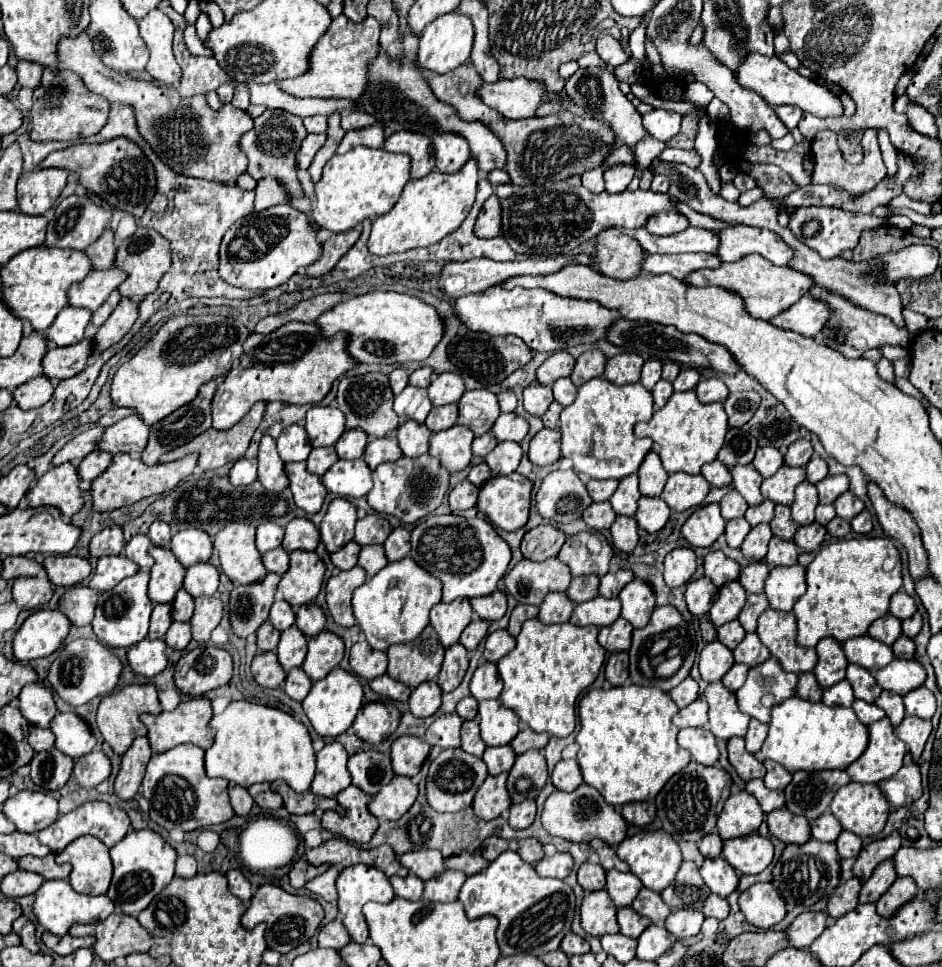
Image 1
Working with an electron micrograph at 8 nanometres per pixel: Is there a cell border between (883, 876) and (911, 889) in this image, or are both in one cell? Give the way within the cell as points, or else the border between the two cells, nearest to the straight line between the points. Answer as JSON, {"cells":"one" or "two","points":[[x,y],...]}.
{"cells":"two","points":[[875,903],[891,887],[891,884],[893,884],[893,882],[897,880],[898,877]]}

